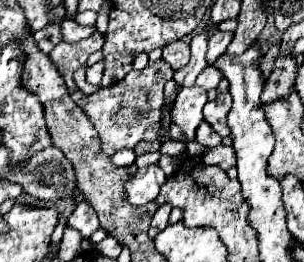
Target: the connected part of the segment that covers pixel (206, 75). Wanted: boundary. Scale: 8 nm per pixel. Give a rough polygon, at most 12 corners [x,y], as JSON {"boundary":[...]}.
{"boundary":[[207,65],[197,77],[197,85],[213,89],[219,85],[221,71]]}

